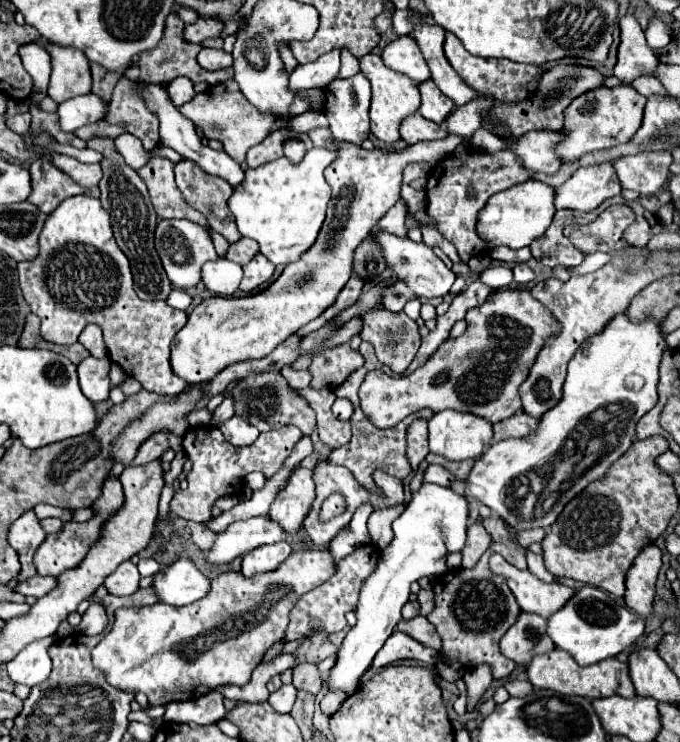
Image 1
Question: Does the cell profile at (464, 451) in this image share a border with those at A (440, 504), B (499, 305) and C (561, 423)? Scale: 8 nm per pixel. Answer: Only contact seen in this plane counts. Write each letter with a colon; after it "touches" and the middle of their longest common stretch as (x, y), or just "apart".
A: apart
B: touches (466, 412)
C: touches (483, 452)

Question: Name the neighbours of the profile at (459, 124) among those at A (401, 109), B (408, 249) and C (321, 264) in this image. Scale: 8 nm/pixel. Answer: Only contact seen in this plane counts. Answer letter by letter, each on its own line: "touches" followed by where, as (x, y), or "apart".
A: apart
B: apart
C: touches (458, 135)

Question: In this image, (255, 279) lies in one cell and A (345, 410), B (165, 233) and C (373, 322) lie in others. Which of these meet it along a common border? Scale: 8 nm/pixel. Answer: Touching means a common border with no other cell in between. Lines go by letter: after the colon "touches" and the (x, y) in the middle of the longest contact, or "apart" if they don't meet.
A: apart
B: apart
C: apart

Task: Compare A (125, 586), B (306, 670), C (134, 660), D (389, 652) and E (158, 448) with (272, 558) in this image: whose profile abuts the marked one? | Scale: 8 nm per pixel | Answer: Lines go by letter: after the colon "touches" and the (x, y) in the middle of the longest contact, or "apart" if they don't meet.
A: apart
B: apart
C: touches (267, 571)
D: apart
E: apart

